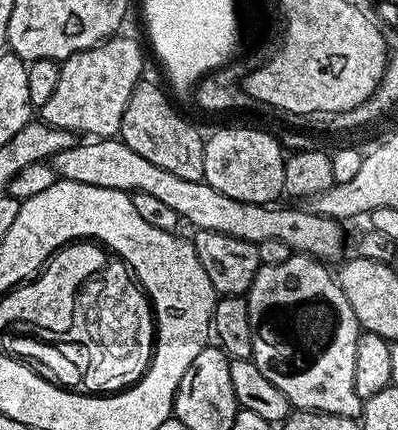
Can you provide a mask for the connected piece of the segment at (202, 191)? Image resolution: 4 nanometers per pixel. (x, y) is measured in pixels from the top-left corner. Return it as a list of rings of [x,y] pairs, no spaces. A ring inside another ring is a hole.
[[[88,138],[76,143],[70,150],[62,150],[50,158],[57,177],[70,182],[82,182],[82,186],[102,186],[119,192],[141,192],[166,202],[185,225],[193,224],[196,230],[218,230],[218,234],[230,234],[230,238],[242,238],[259,246],[267,239],[277,239],[293,251],[307,254],[319,260],[332,260],[344,248],[343,223],[337,218],[312,213],[307,208],[280,208],[270,204],[238,202],[238,198],[226,198],[214,186],[201,180],[187,180],[163,169],[124,144],[120,138]]]

